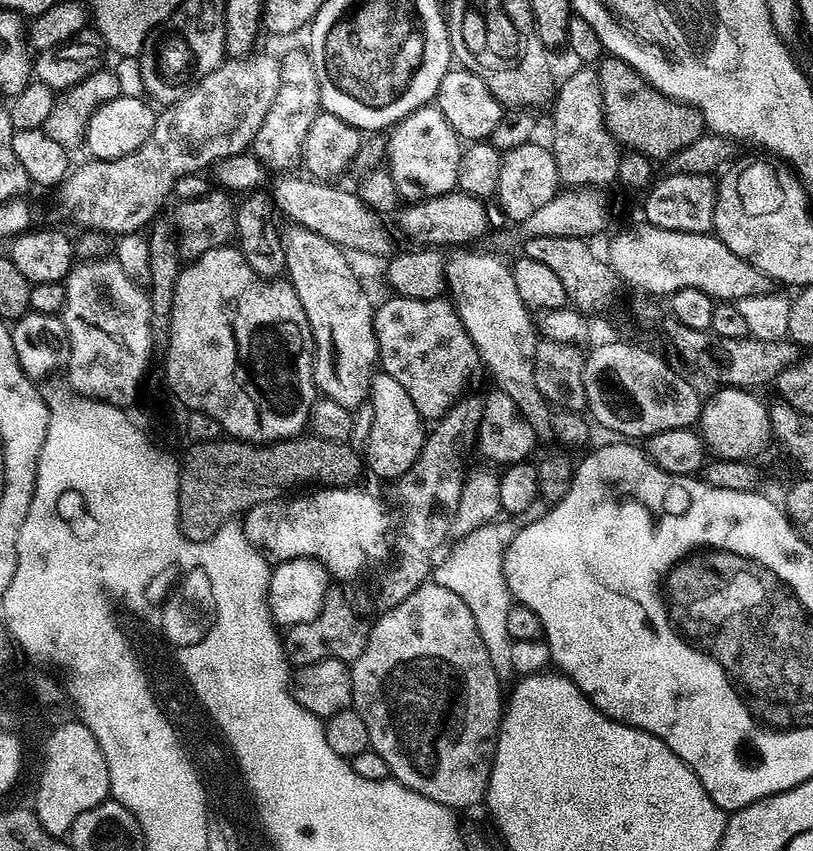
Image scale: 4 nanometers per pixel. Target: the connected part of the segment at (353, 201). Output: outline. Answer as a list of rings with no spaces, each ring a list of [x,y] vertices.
[[[296,176],[283,177],[272,190],[272,197],[275,207],[292,219],[295,225],[314,230],[348,252],[352,250],[386,258],[395,251],[392,236],[385,226],[387,223],[362,203],[355,191],[344,190],[336,187],[336,184],[313,180],[308,176],[292,177]]]

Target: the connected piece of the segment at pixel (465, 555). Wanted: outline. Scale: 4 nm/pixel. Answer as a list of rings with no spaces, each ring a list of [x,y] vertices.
[[[503,520],[482,524],[473,532],[463,533],[459,537],[460,541],[453,546],[452,553],[435,565],[434,580],[446,586],[446,590],[454,590],[454,594],[466,602],[470,614],[474,616],[474,626],[478,626],[478,634],[482,634],[482,642],[486,642],[486,654],[490,654],[490,666],[494,674],[498,674],[501,682],[508,682],[508,679],[513,679],[514,673],[510,666],[510,646],[513,640],[506,630],[506,614],[514,601],[504,577],[504,555],[518,528],[510,521]]]

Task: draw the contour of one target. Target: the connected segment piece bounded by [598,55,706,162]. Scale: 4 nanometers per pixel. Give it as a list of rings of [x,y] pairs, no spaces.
[[[605,55],[599,61],[598,71],[604,121],[617,144],[641,152],[653,161],[667,161],[706,132],[704,119],[697,108],[662,94],[622,58]]]

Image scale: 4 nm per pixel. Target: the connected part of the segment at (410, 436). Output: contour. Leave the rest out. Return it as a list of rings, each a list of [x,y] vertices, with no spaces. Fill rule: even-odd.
[[[377,374],[372,377],[370,408],[371,404],[370,419],[373,425],[366,449],[366,468],[378,479],[394,482],[399,476],[406,474],[410,466],[414,466],[424,445],[426,424],[421,420],[418,409],[414,407],[410,394],[406,394],[406,389],[389,376]]]

